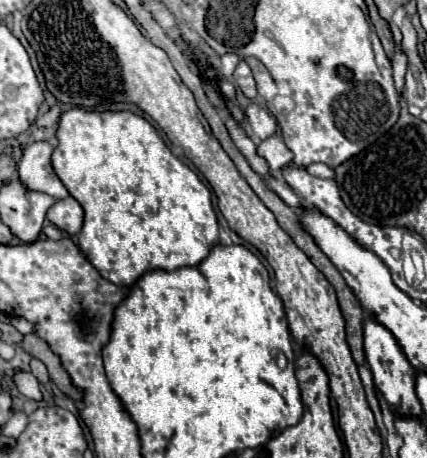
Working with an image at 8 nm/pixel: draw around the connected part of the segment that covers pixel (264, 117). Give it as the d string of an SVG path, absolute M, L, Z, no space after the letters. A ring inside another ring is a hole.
M249 103L243 113L245 113L245 121L247 121L249 131L255 137L259 137L261 141L267 139L267 137L271 137L275 133L275 127L277 127L275 117L265 107L261 107L257 103Z

